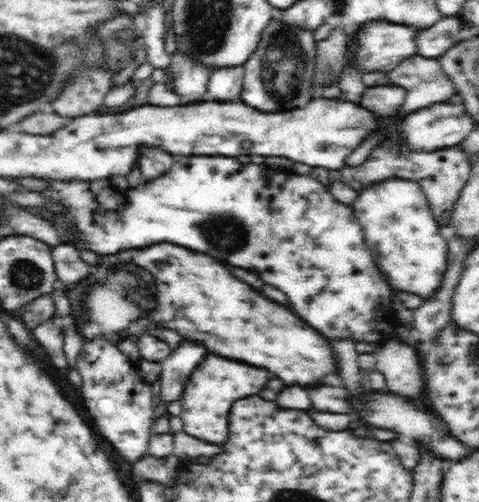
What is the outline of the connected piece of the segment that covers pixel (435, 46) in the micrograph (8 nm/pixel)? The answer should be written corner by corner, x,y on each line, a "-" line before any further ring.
444,16
433,26
418,29
415,35
416,54
429,59
445,54
459,42
457,34
463,28
461,20
460,16

